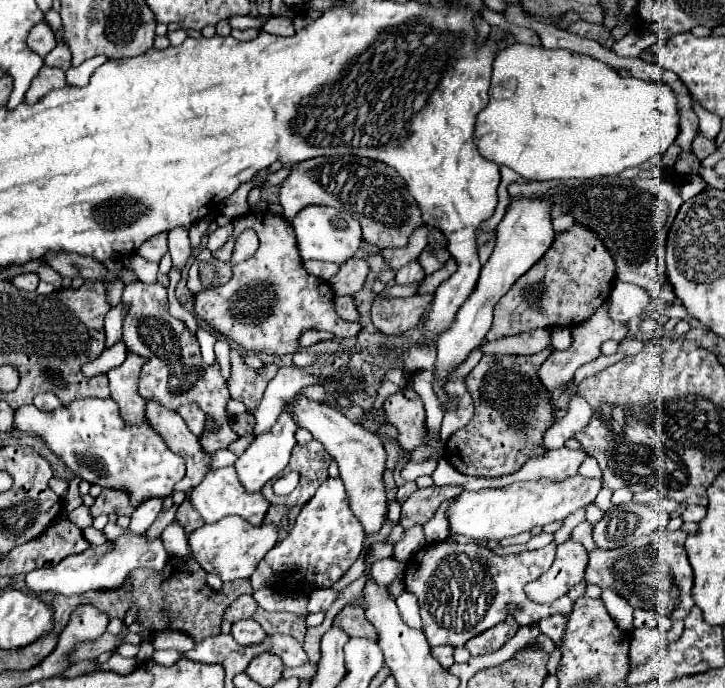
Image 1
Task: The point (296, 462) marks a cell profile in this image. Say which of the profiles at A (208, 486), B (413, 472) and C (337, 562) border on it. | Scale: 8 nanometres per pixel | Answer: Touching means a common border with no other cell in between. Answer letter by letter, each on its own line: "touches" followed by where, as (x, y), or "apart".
A: touches (265, 498)
B: apart
C: touches (314, 493)

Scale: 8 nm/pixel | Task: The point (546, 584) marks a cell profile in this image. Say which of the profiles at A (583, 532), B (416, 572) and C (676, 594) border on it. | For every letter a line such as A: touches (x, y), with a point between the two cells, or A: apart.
A: touches (581, 543)
B: touches (537, 578)
C: touches (586, 565)

